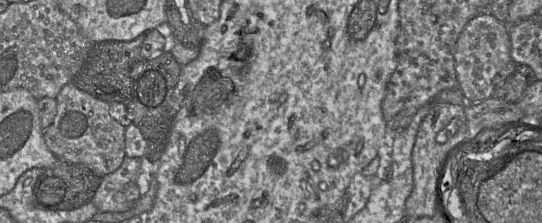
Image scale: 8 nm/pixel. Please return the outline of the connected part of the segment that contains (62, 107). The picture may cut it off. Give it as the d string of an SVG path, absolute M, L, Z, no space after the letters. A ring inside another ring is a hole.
M72 83L64 85L55 99L57 102L55 117L51 125L43 130L43 137L49 150L58 160L85 165L101 177L117 170L125 158L125 127L110 116L109 103L79 90Z

